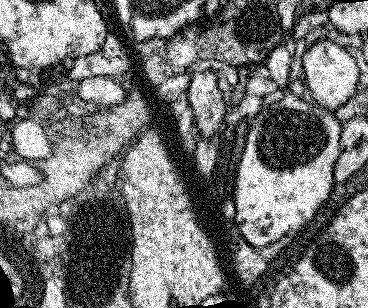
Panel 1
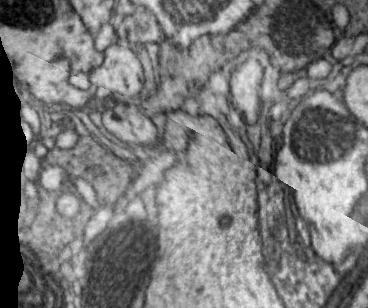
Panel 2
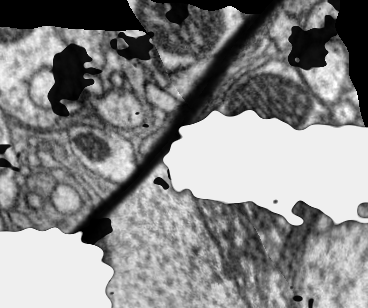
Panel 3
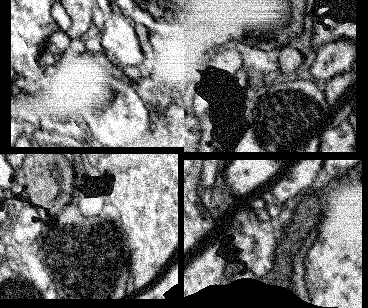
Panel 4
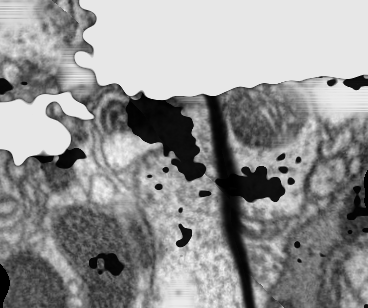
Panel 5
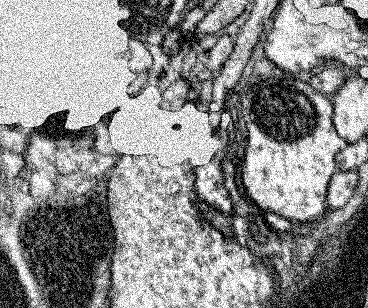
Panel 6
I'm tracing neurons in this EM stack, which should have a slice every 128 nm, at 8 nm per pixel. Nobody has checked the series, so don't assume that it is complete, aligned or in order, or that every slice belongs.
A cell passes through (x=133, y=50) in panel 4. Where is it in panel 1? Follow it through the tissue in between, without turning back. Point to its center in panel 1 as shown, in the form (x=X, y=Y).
(x=116, y=58)

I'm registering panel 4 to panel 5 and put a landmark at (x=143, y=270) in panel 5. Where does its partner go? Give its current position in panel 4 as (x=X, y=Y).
(x=119, y=280)

